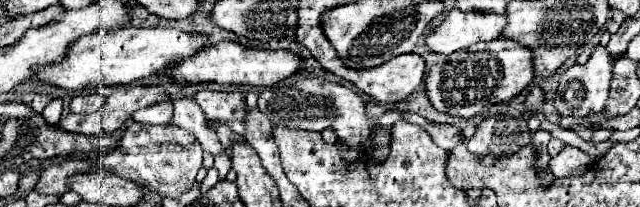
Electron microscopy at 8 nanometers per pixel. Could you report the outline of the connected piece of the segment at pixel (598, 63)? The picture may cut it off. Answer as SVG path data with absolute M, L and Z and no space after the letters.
M597 44L585 64L575 64L567 72L563 72L555 94L555 108L561 112L561 116L569 116L569 114L587 116L591 112L603 110L609 98L609 84L613 78L611 70L613 70L613 62L609 60L607 48L603 44Z

